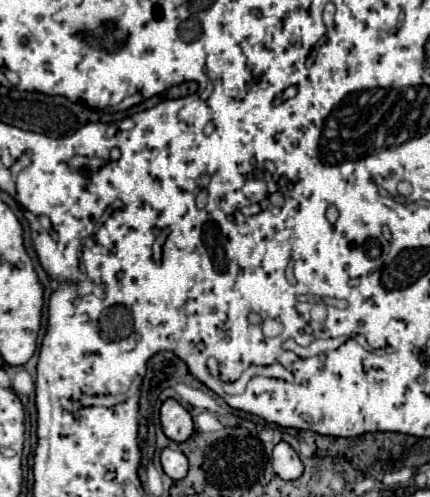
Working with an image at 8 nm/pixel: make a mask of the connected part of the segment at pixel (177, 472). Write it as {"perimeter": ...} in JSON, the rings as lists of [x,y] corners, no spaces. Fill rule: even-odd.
{"perimeter":[[[164,449],[162,455],[160,455],[160,463],[162,463],[162,469],[164,473],[170,477],[170,479],[182,479],[186,473],[188,473],[188,459],[182,451],[178,449]]]}

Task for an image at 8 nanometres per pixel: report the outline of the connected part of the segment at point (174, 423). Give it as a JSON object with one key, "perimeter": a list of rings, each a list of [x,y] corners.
{"perimeter":[[[166,399],[162,403],[160,421],[166,437],[176,443],[182,443],[192,435],[192,429],[194,429],[192,417],[176,399]]]}

